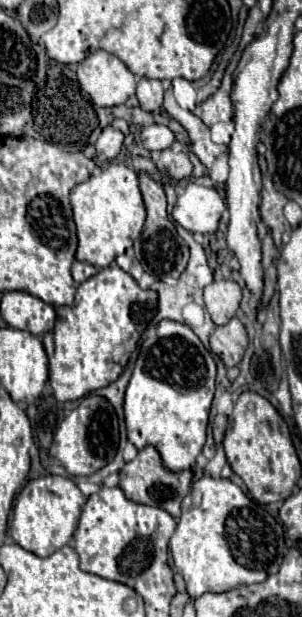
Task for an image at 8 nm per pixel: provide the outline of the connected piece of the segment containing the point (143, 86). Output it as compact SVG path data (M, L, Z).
M142 78L138 82L136 98L138 98L142 110L146 110L146 112L160 112L162 110L162 96L164 96L164 88L162 88L160 80Z

